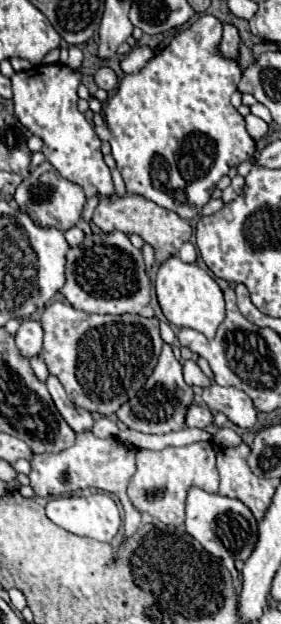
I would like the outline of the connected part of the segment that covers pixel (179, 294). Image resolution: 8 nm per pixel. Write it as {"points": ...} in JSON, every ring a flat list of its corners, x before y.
{"points":[[171,256,159,266,155,290,159,306,171,324,175,324,177,328,193,328,205,334,207,338,215,336,217,326,225,318,225,300,219,284,203,268,199,268,197,264,187,264,177,256]]}

